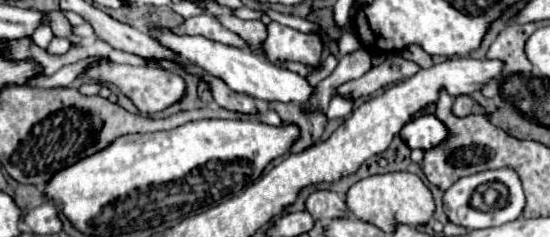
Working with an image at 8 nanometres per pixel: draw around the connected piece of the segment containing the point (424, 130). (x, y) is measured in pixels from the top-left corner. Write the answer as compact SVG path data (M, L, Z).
M432 114L418 116L418 118L410 120L408 124L404 124L404 128L400 130L400 138L412 150L414 148L428 150L428 148L440 144L446 136L448 136L446 126Z

